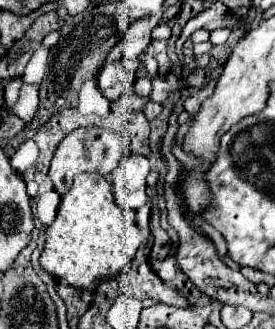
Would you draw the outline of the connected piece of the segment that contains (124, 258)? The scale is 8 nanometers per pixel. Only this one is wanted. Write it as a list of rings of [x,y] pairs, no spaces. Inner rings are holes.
[[[81,173],[75,177],[73,187],[63,195],[57,217],[45,235],[47,241],[39,259],[41,267],[79,289],[127,271],[137,251],[145,245],[135,215],[117,207],[111,181],[99,173]]]

